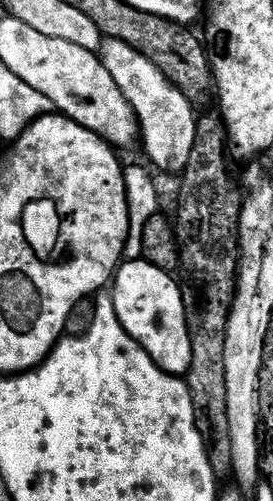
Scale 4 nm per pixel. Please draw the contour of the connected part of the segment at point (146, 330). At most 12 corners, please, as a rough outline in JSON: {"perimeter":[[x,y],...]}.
{"perimeter":[[137,256],[111,282],[121,326],[171,376],[193,341],[182,283]]}

